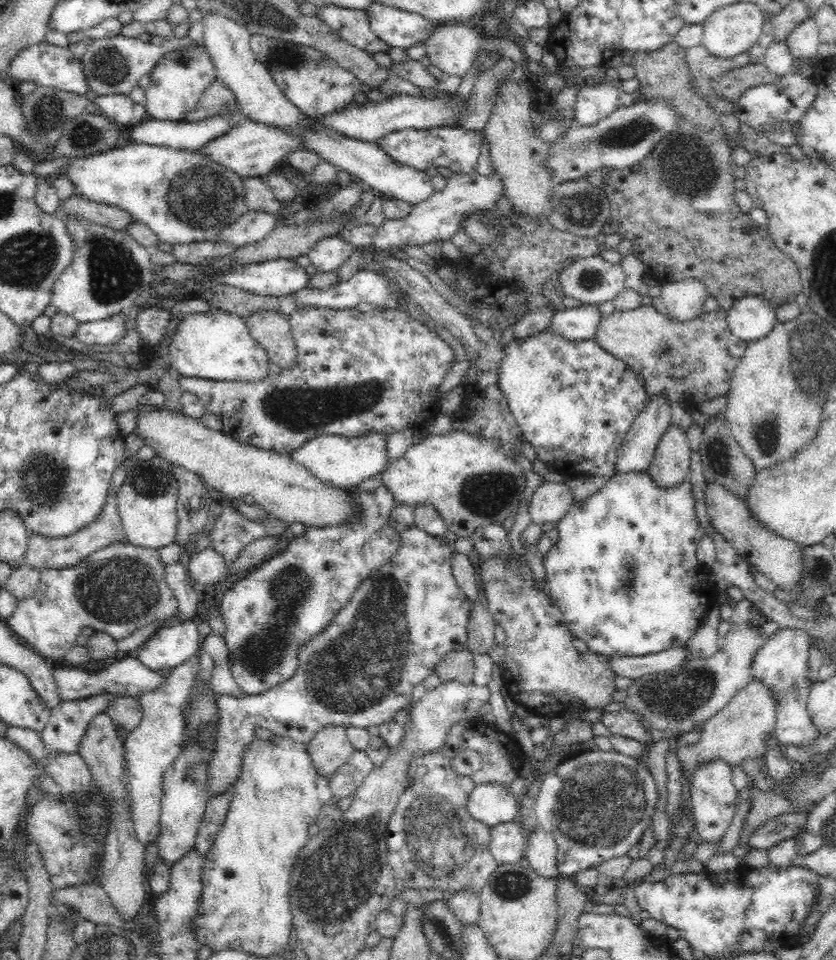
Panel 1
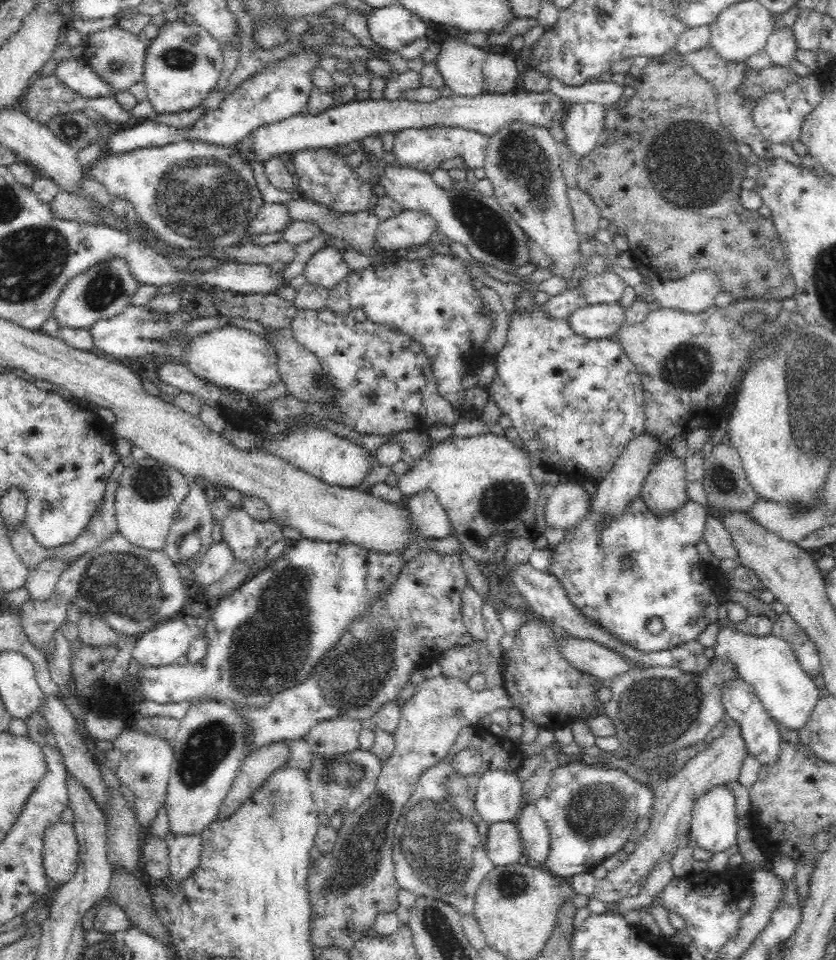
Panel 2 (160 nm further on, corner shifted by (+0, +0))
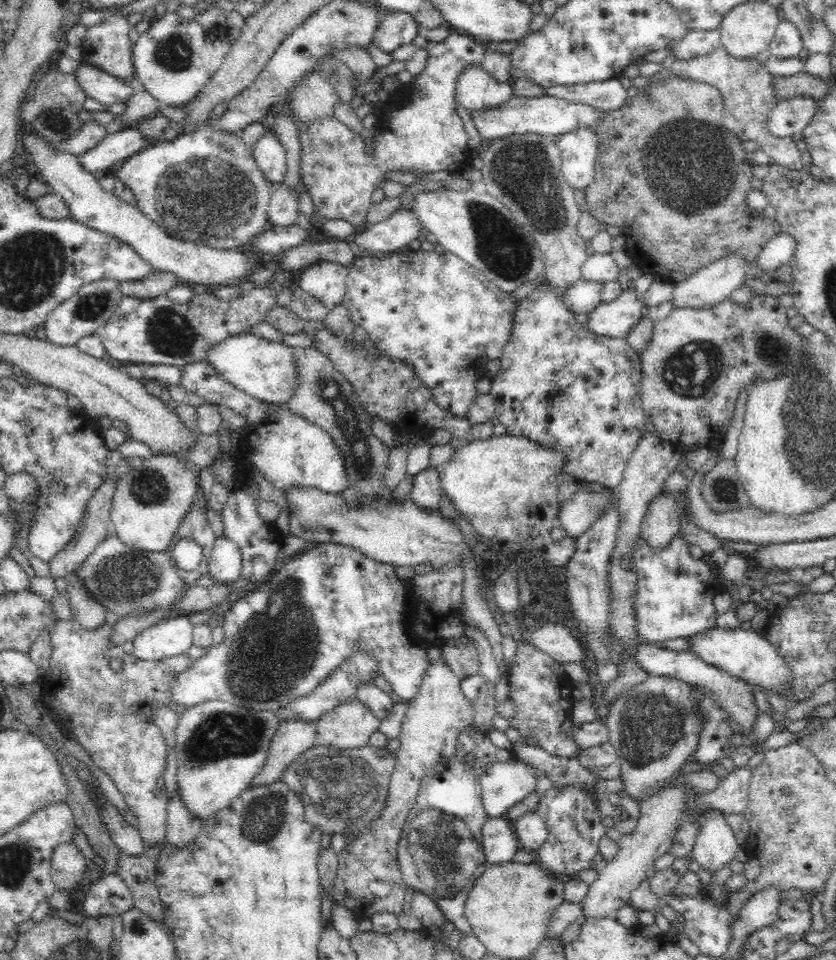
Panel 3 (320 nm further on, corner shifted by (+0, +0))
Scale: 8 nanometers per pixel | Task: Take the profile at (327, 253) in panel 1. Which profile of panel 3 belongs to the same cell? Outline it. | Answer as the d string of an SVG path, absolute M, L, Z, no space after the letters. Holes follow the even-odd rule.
M319 261L304 267L298 286L330 311L344 300L347 272L344 265Z

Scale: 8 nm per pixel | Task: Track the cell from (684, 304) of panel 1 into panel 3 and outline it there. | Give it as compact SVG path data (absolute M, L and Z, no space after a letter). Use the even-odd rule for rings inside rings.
M728 254L699 268L692 276L674 284L672 302L676 308L708 308L728 299L732 292L743 285L747 277L747 260L739 254Z

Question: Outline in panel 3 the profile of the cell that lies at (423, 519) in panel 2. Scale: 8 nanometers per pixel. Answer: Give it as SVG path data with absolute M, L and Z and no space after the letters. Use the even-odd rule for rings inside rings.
M432 466L416 474L410 490L411 501L422 508L438 511L438 500L443 495L440 476L440 469Z

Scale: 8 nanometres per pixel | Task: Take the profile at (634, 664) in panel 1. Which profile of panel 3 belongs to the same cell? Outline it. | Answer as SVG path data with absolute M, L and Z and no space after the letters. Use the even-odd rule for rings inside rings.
M544 624L532 630L520 631L517 638L513 637L517 645L530 643L559 663L580 662L590 656L590 652L560 624Z

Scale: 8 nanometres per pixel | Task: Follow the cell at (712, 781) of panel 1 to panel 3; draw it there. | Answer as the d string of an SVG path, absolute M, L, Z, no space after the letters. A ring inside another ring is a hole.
M714 814L704 824L700 824L693 860L700 865L700 869L708 870L714 875L734 860L738 850L738 842L726 823L725 814Z

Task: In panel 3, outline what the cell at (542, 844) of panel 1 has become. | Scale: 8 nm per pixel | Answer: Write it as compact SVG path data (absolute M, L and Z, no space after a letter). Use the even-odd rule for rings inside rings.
M536 811L528 812L512 822L518 847L522 851L534 853L542 847L548 837L546 824Z

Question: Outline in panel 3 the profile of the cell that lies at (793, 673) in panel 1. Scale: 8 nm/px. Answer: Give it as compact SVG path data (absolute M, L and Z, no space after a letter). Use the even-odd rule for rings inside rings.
M712 627L700 634L692 634L684 638L689 643L687 650L694 653L702 661L729 672L732 676L743 678L750 685L760 686L764 691L774 690L782 693L788 690L788 684L792 682L790 669L784 663L784 659L778 655L778 649L763 635L752 629L735 627Z

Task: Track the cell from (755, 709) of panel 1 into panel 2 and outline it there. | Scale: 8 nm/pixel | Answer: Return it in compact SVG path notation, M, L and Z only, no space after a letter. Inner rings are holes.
M730 719L724 735L709 744L707 750L702 750L690 758L674 776L666 778L666 784L650 786L653 792L651 812L648 816L650 825L647 832L640 836L640 842L635 843L633 852L626 853L627 858L624 861L620 861L603 880L596 882L591 898L596 898L610 906L622 901L630 896L632 890L638 888L638 883L646 879L664 856L672 858L682 844L682 838L691 828L692 810L696 799L712 787L736 781L746 754L749 752L740 735L740 725L734 719Z

